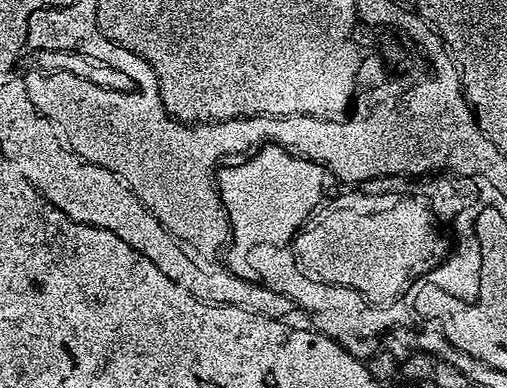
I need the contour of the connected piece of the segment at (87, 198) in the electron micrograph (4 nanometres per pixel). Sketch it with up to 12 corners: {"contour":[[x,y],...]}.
{"contour":[[22,126],[20,173],[74,222],[118,234],[192,296],[268,312],[262,284],[200,272],[52,128]]}

